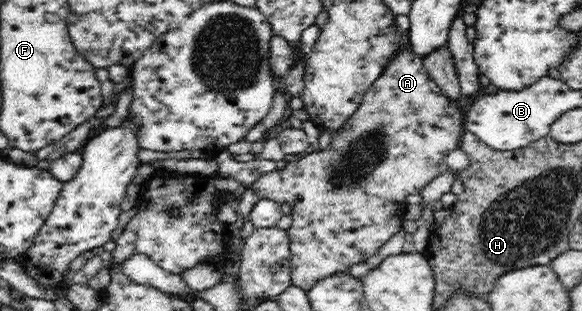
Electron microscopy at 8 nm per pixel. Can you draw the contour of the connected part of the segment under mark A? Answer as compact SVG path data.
M404 45L399 47L399 53L387 63L385 72L373 84L372 87L363 95L362 103L357 107L357 111L347 119L347 123L337 129L332 135L332 140L326 149L317 149L312 153L304 153L295 163L287 163L281 170L273 170L260 175L251 185L252 189L257 192L259 199L272 199L278 204L288 203L291 205L291 217L293 224L286 231L289 234L289 245L291 257L288 262L292 284L302 287L304 290L311 289L319 279L333 275L337 272L347 270L355 263L367 261L369 257L375 255L382 245L385 245L404 223L404 210L406 208L405 197L407 195L421 193L423 187L435 177L445 173L448 169L446 157L450 151L460 147L460 141L464 134L464 117L459 111L457 102L445 96L436 82L428 75L427 68L424 66L423 57L413 54L409 48Z

